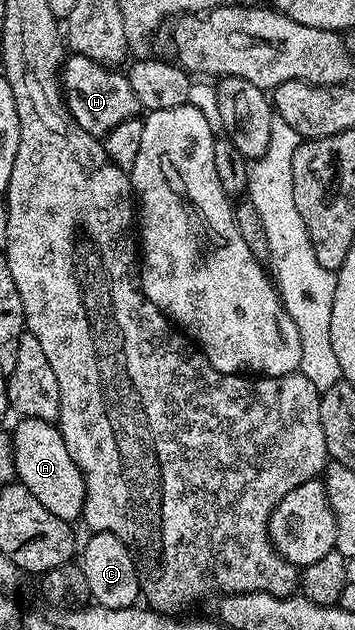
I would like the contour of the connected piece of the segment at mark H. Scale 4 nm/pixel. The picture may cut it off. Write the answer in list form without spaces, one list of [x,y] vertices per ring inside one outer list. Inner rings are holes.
[[[70,53],[60,67],[59,77],[61,92],[65,96],[65,107],[71,112],[75,124],[83,128],[83,132],[104,139],[111,128],[115,128],[115,124],[123,124],[123,120],[138,113],[135,92],[131,92],[129,79],[120,69],[104,66],[83,54]]]

